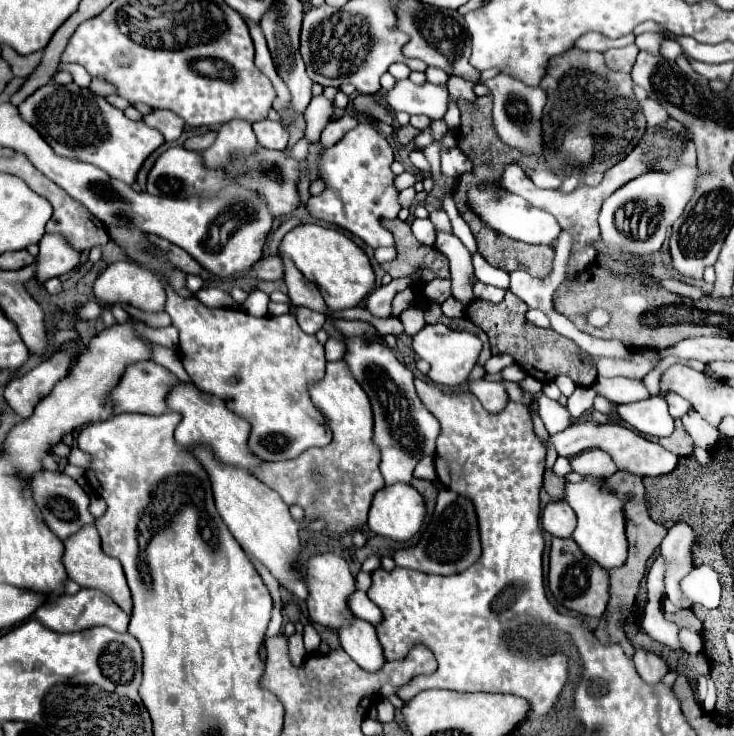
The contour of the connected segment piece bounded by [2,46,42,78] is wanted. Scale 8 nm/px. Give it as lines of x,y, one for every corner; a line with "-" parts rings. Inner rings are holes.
2,46
2,58
8,62
8,66
10,66
10,70
16,78
28,78
34,72
34,68
40,66
42,54
34,52
34,54
28,54
28,56
20,56
12,48

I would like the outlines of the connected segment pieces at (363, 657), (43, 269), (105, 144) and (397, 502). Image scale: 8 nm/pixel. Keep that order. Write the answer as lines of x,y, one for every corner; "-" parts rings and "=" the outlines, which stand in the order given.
352,616
352,624
348,628
338,628
338,640
344,652
364,670
376,672
384,666
382,646
376,638
374,626
362,618
=
46,234
40,240
40,252
36,256
36,272
34,278
42,286
52,276
62,276
70,272
78,264
80,254
64,242
62,236
=
56,82
46,84
28,96
18,110
58,156
94,164
108,172
108,176
126,184
136,180
142,162
164,142
164,136
158,130
128,120
122,110
108,104
102,96
96,96
90,88
80,88
74,82
66,86
=
392,484
372,498
368,526
380,536
404,542
420,530
424,514
424,500
410,484

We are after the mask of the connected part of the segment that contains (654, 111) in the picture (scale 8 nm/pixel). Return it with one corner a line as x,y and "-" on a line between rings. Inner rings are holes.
646,98
640,102
640,108
644,112
644,118
646,118
646,124
648,126
658,126
660,122
664,122
668,118
666,110
660,106
658,100
652,100
652,98

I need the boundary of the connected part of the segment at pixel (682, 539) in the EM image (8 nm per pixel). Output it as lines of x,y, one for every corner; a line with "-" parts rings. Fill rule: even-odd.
685,522
672,526
662,544
660,556
666,560
665,596
680,610
692,609
693,603
684,599
679,589
680,581
694,568
692,546
695,543
695,533

